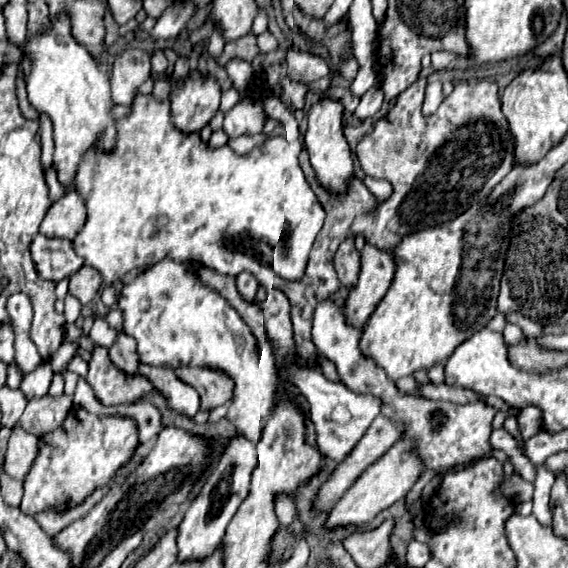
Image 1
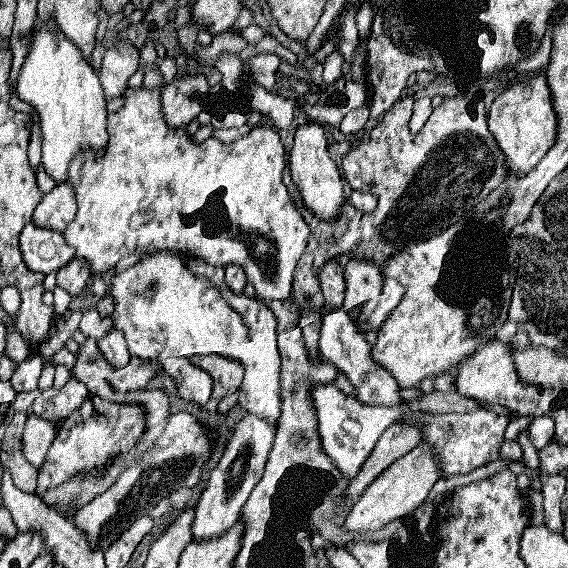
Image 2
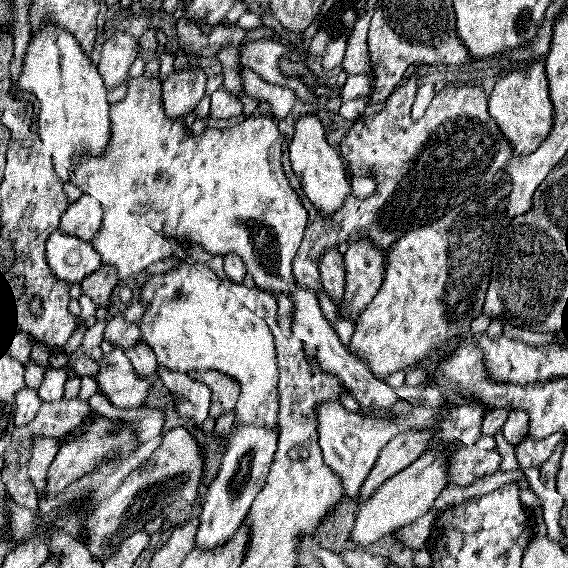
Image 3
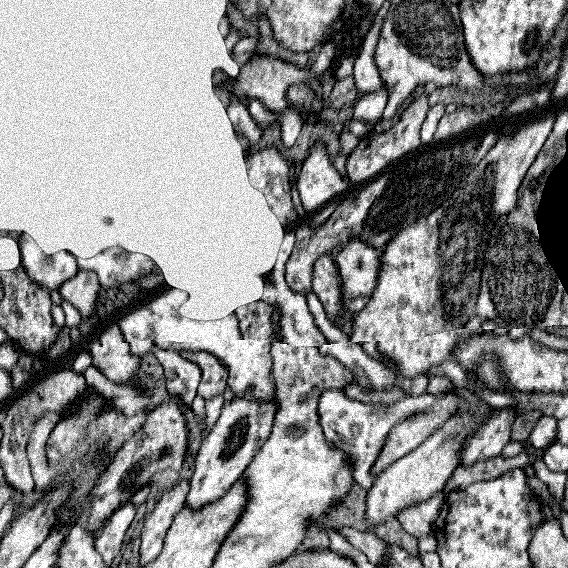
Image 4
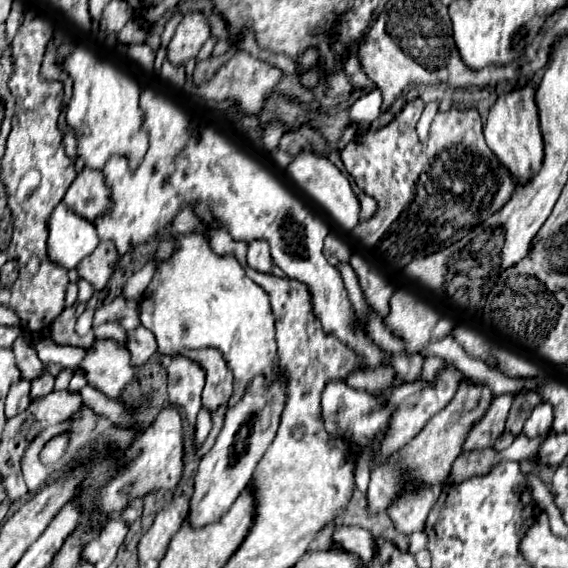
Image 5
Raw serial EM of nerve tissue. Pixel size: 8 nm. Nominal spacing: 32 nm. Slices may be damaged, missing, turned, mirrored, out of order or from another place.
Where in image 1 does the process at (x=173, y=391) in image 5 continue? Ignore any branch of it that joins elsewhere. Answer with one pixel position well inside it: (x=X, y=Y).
(x=183, y=399)

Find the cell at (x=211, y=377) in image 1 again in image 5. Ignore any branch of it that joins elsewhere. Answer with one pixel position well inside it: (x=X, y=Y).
(x=220, y=379)

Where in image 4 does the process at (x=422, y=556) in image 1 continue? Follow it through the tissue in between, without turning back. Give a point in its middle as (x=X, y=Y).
(x=431, y=561)

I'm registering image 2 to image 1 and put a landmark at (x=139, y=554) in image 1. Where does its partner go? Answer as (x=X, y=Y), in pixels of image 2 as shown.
(x=153, y=538)

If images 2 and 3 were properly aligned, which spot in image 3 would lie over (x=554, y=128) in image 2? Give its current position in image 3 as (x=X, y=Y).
(x=553, y=115)

